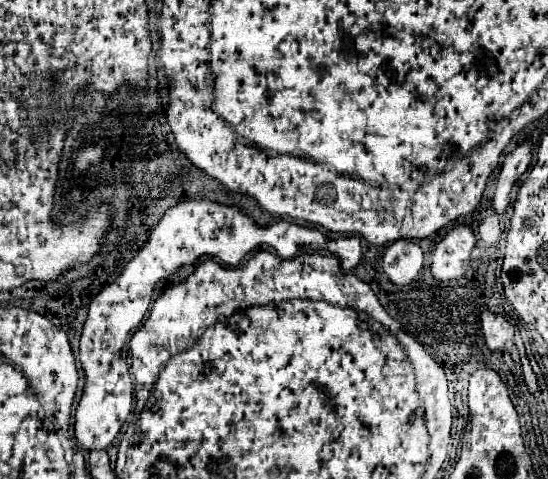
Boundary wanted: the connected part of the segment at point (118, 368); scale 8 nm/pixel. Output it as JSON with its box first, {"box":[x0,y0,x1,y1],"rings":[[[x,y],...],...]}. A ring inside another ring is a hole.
{"box":[74,202,362,452],"rings":[[[180,202],[178,206],[170,208],[162,216],[160,224],[152,230],[146,246],[126,264],[120,278],[104,286],[90,304],[88,320],[80,338],[80,362],[86,374],[86,384],[74,416],[74,436],[78,446],[84,446],[88,452],[104,450],[114,442],[132,411],[133,379],[126,364],[126,350],[128,340],[140,326],[150,306],[154,284],[174,274],[180,266],[196,262],[202,256],[212,256],[228,266],[236,266],[258,244],[270,244],[276,248],[280,258],[294,258],[302,250],[308,250],[308,246],[314,246],[316,250],[326,250],[338,256],[344,270],[356,268],[362,260],[358,236],[340,236],[332,240],[316,228],[290,222],[276,222],[268,228],[258,228],[252,218],[242,216],[236,206],[222,206],[214,202]]]}

